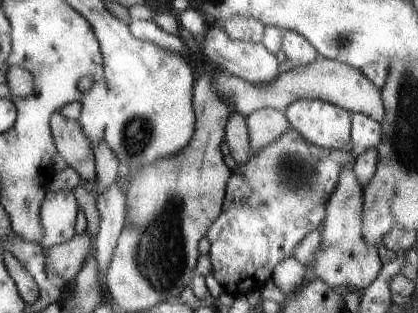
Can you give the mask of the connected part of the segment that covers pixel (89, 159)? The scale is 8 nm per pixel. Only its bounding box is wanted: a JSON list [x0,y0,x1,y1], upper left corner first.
[51,112,99,183]

